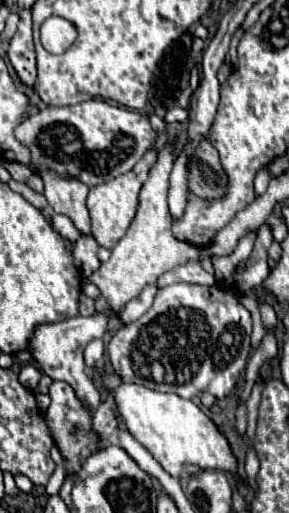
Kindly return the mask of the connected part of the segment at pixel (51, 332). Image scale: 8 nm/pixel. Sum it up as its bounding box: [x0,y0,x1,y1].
[30,308,114,408]

